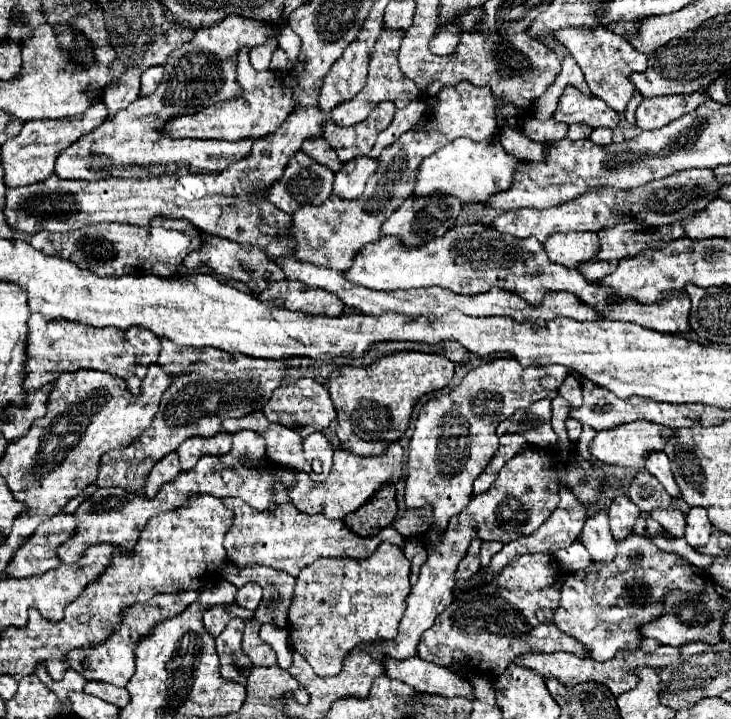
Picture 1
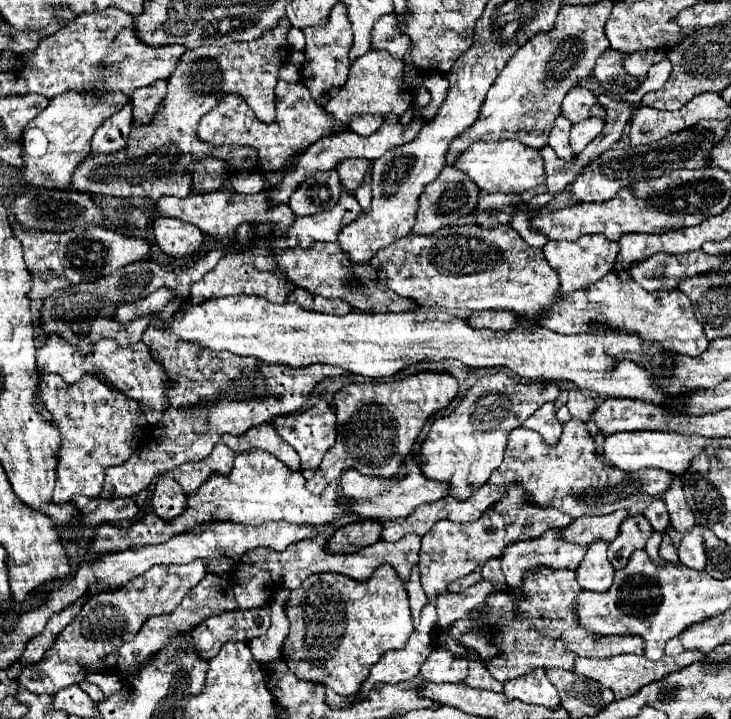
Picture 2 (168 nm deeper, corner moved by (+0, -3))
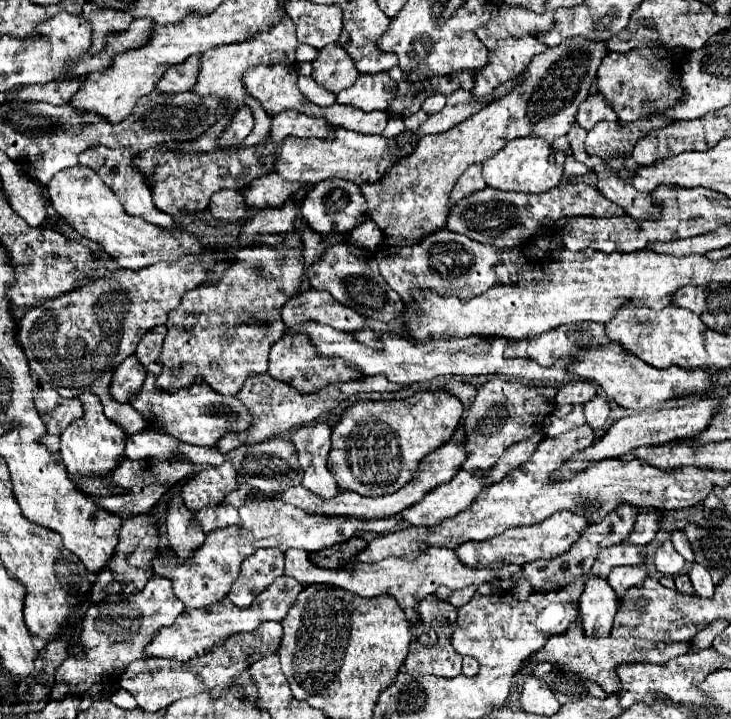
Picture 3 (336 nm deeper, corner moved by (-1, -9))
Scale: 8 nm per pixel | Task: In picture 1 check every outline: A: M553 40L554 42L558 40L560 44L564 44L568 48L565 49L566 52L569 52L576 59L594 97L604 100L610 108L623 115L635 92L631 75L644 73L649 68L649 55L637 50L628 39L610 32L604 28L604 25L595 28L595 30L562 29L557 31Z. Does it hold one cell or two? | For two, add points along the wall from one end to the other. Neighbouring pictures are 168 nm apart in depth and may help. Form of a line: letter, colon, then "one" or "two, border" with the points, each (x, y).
A: one

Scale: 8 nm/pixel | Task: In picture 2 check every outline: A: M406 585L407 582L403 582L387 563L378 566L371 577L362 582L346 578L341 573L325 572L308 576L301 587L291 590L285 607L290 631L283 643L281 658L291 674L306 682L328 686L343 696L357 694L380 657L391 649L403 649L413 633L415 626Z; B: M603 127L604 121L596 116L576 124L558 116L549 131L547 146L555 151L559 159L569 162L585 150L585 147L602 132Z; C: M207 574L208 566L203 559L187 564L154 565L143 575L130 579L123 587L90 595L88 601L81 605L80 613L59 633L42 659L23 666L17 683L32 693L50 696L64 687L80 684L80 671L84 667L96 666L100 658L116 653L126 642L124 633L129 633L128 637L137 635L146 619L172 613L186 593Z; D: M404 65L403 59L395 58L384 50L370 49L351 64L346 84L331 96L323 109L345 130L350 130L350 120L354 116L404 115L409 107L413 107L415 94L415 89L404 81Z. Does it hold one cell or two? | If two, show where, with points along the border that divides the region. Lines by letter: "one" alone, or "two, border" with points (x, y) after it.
A: one
B: two, border (573, 124), (568, 133), (568, 142), (575, 154)
C: one
D: one

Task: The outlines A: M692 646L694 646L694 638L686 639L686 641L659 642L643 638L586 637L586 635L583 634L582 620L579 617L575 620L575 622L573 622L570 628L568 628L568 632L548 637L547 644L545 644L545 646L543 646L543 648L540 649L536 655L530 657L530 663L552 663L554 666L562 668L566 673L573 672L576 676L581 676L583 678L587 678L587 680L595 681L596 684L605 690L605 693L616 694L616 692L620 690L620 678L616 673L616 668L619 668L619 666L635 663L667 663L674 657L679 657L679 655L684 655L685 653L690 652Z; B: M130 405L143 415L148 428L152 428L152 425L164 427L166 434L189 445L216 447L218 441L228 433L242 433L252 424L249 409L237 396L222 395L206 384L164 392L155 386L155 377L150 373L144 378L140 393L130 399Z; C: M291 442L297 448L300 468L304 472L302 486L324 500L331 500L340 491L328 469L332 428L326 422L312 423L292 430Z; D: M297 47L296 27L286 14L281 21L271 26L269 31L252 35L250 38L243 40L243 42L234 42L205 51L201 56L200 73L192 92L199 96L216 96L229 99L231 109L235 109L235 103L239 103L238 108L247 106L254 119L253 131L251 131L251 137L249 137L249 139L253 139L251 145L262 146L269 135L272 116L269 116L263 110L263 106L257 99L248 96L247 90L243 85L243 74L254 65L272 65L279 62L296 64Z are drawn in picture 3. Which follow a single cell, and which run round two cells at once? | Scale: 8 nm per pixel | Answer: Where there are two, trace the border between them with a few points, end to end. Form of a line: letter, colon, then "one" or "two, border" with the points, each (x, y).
A: one
B: one
C: one
D: one

